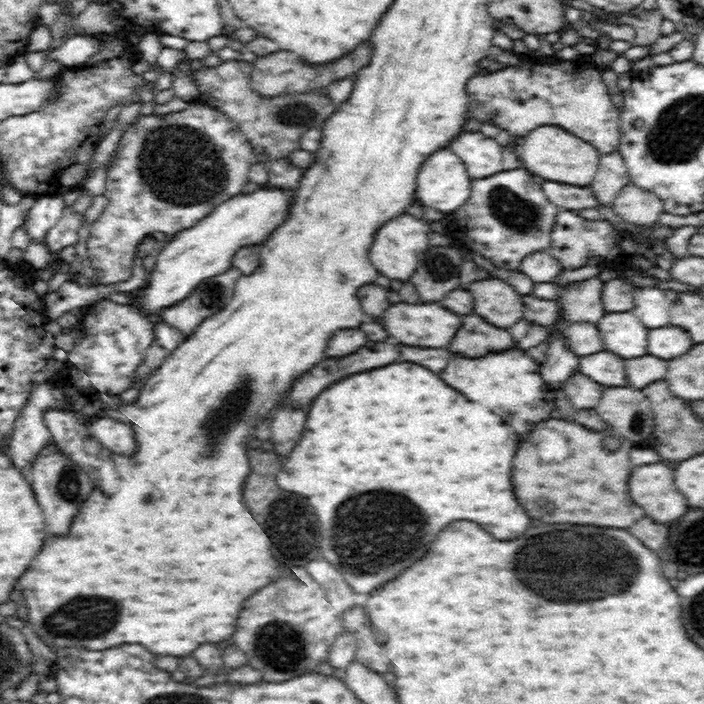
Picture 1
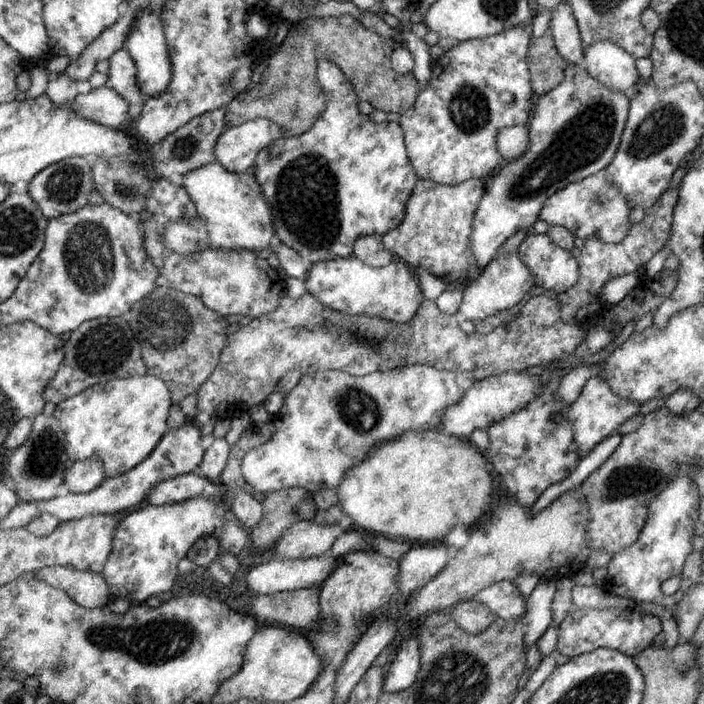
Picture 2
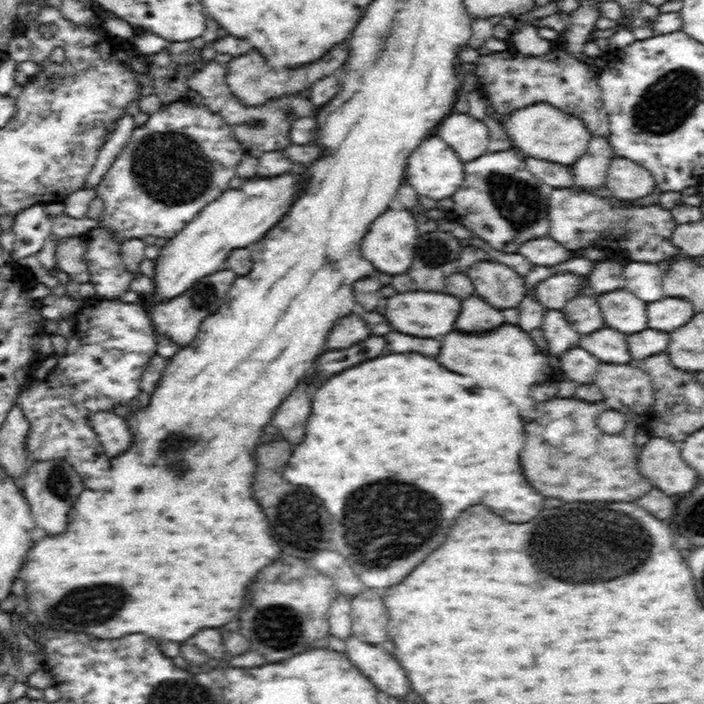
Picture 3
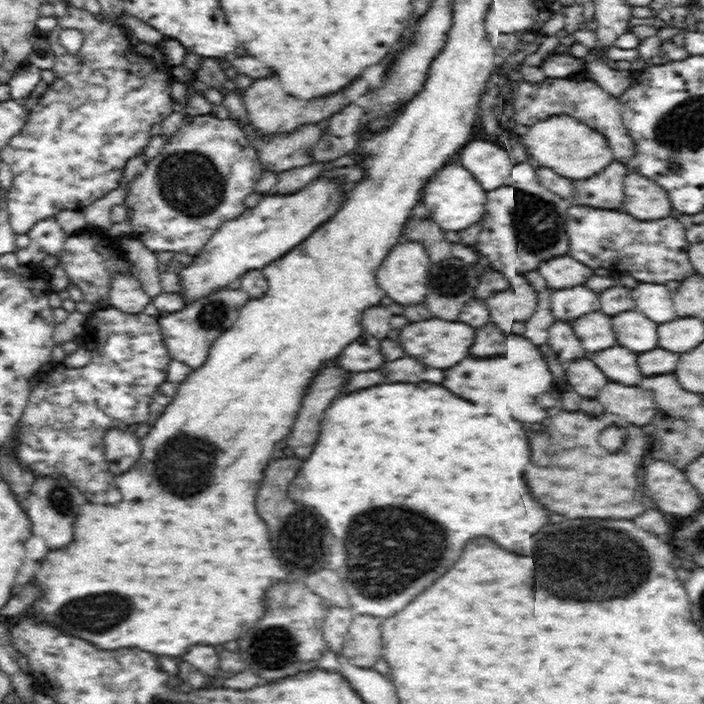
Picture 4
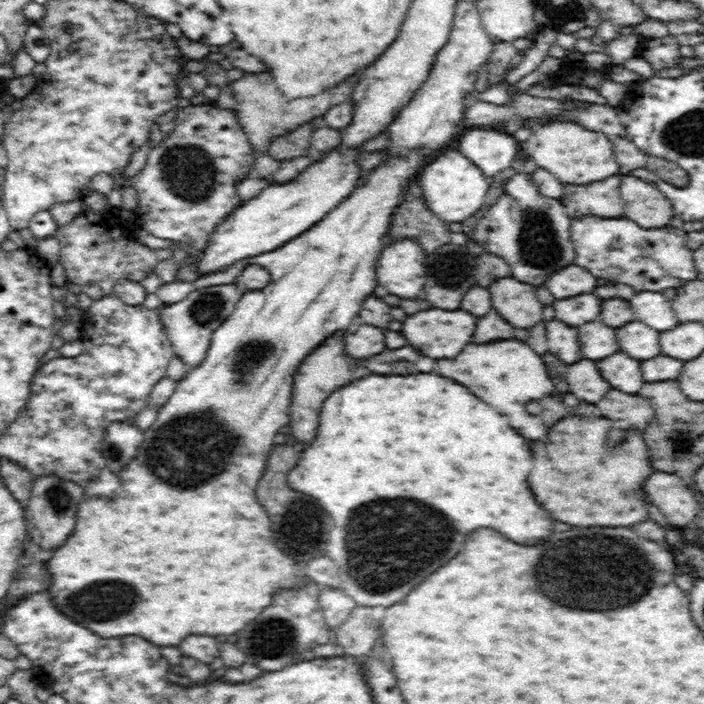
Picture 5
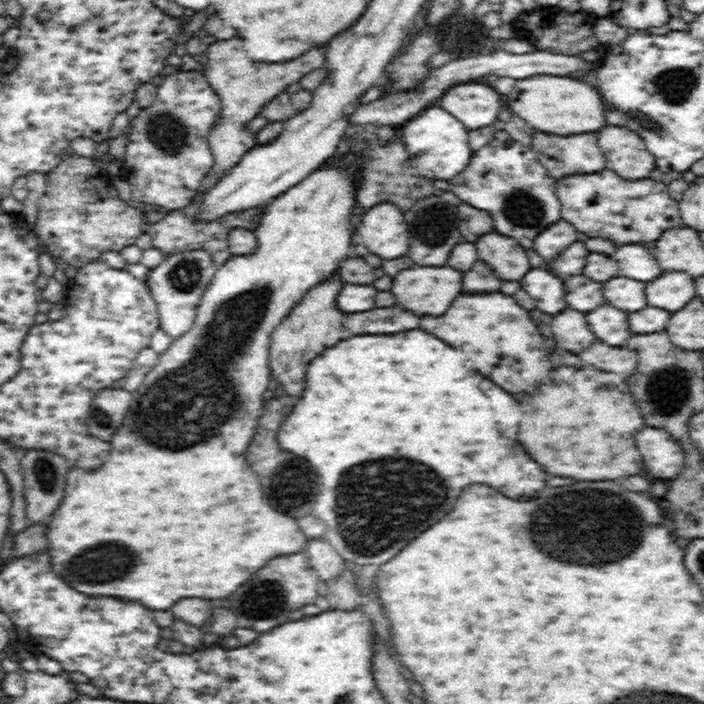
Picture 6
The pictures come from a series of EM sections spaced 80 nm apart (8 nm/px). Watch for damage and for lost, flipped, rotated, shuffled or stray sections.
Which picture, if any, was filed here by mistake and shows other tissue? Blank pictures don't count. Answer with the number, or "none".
2

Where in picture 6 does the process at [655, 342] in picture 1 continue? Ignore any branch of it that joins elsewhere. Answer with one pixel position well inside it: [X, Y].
[672, 292]

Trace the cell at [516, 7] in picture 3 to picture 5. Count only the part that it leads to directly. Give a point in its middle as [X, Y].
[507, 13]

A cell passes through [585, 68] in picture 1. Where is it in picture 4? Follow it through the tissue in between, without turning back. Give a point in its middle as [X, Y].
[584, 101]

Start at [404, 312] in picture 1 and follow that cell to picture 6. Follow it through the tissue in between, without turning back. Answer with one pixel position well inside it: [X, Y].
[426, 290]

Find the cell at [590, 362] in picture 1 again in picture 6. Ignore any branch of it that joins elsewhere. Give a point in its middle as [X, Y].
[609, 324]

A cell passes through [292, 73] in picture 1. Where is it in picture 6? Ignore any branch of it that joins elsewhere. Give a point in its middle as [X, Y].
[245, 88]

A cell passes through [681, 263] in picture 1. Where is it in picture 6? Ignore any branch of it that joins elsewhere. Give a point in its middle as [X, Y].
[703, 204]

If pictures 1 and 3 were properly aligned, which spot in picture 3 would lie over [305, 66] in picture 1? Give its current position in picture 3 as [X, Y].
[289, 61]

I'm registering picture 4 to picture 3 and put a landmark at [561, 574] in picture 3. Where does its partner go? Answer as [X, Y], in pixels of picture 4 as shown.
[556, 592]

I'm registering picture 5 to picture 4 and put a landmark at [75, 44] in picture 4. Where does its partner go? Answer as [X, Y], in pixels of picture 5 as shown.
[74, 35]

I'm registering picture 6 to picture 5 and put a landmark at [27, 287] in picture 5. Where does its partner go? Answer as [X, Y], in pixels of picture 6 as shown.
[10, 254]

